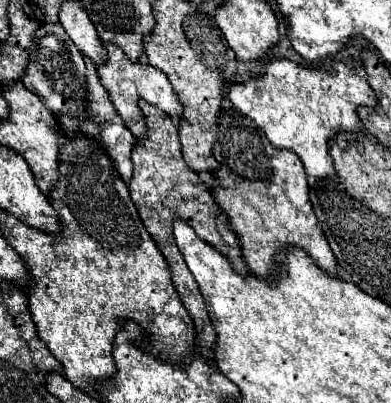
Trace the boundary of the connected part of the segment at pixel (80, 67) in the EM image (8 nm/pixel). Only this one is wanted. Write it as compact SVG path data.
M60 23L38 29L30 45L30 63L22 75L22 83L36 93L52 113L82 115L82 105L86 103L86 63Z

